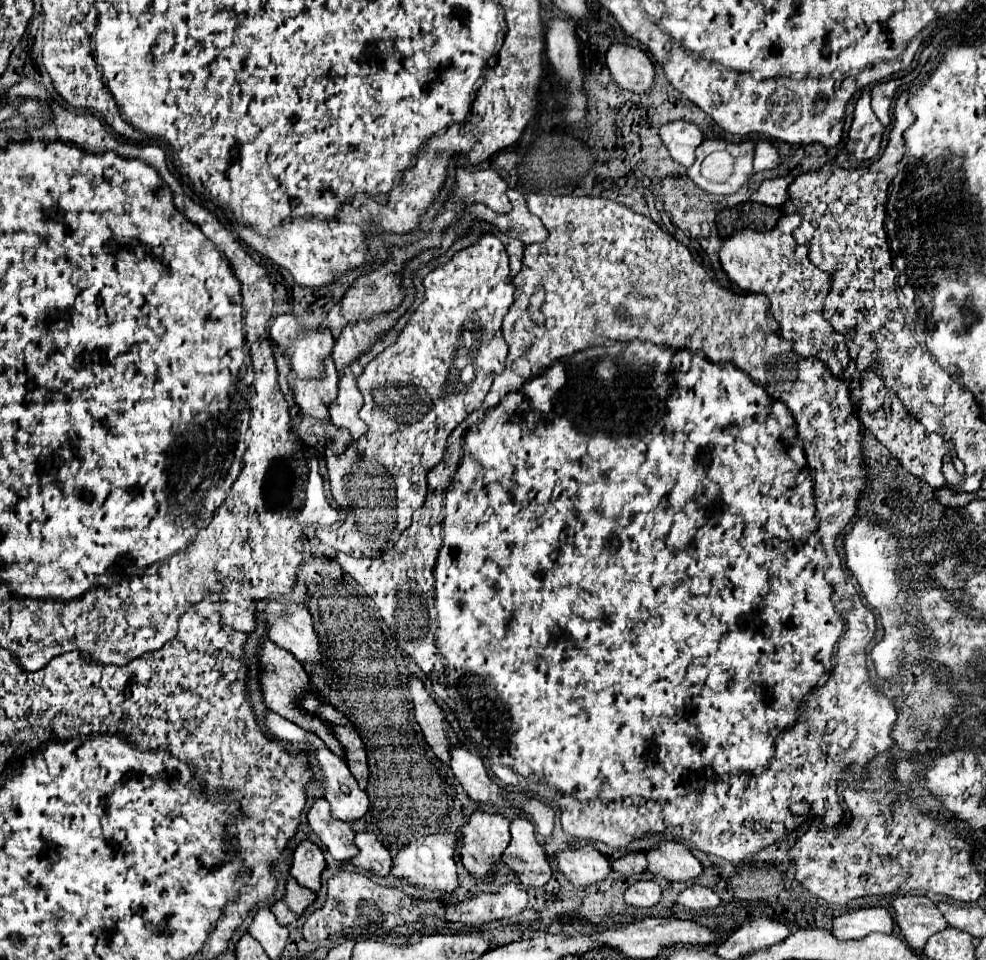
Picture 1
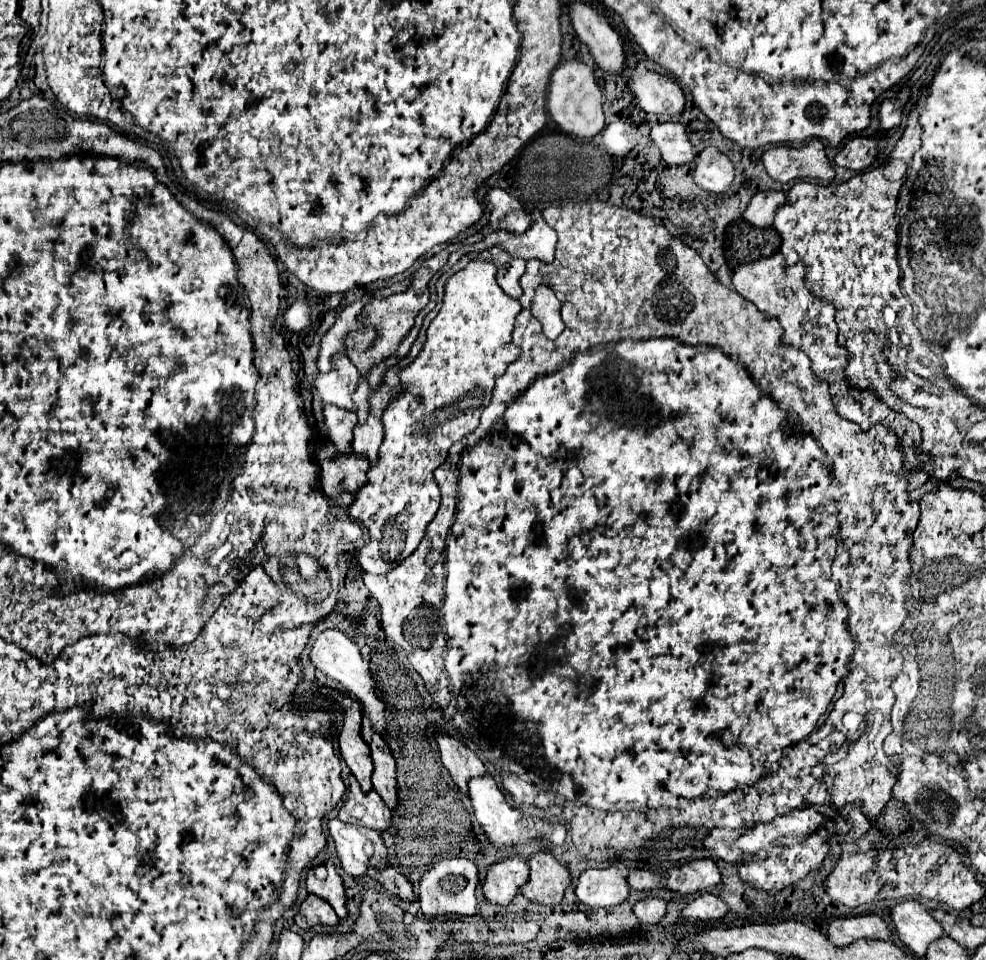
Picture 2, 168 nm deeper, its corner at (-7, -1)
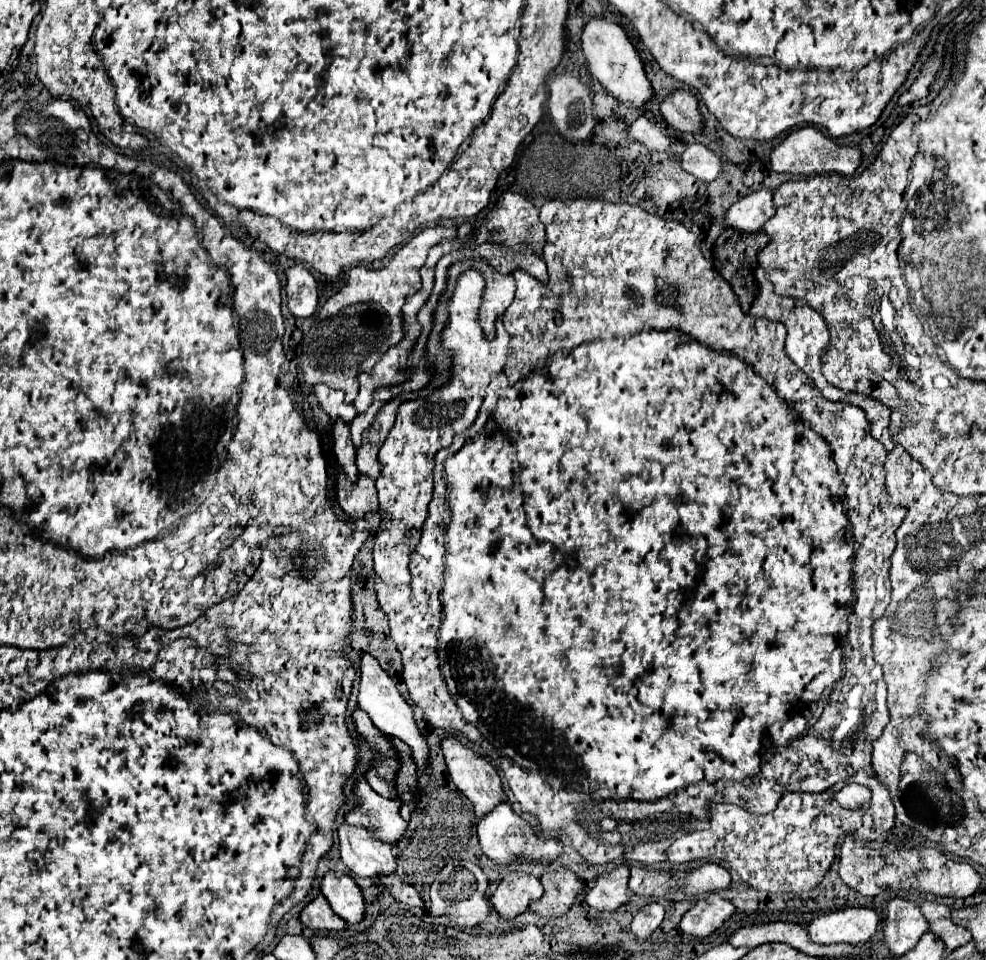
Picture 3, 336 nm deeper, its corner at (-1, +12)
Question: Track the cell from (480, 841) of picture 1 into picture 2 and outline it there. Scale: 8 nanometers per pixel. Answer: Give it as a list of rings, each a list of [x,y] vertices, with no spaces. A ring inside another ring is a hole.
[[[504,859],[488,869],[482,891],[490,903],[506,907],[520,893],[520,887],[528,883],[528,875],[530,875],[530,869],[526,861]]]

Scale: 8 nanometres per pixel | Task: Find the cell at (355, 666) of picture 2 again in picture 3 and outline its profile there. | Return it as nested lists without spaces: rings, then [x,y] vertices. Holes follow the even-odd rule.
[[[366,652],[360,654],[360,692],[358,692],[358,706],[370,716],[372,724],[388,734],[388,736],[394,736],[402,742],[406,742],[410,748],[412,748],[412,758],[414,762],[418,764],[418,768],[424,768],[426,762],[428,762],[428,744],[426,740],[422,738],[420,730],[416,728],[416,722],[414,722],[414,716],[412,716],[412,708],[410,704],[404,702],[404,698],[400,696],[400,692],[396,690],[392,678],[380,668],[380,664]]]

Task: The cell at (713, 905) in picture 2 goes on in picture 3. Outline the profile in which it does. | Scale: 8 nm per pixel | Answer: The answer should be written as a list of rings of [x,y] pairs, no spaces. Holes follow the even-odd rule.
[[[718,892],[708,894],[706,898],[698,900],[680,922],[680,930],[694,936],[708,936],[716,928],[722,926],[724,920],[728,920],[734,914],[732,902],[724,900]]]

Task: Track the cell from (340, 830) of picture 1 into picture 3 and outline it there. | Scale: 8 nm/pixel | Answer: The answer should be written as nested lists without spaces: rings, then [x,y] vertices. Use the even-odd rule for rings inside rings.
[[[342,822],[338,826],[340,860],[358,876],[390,874],[396,868],[394,852],[388,842],[382,842],[374,832]]]

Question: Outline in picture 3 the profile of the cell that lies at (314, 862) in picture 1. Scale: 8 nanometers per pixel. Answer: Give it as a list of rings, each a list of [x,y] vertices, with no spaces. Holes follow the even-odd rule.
[[[328,870],[320,880],[320,892],[330,902],[332,910],[348,924],[356,924],[364,916],[364,898],[352,876]]]

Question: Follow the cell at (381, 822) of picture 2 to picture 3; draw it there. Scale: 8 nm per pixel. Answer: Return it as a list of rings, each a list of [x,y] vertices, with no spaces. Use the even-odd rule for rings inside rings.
[[[362,778],[356,780],[352,794],[358,800],[358,804],[350,812],[346,812],[348,824],[360,824],[372,830],[380,840],[390,844],[402,838],[406,830],[406,822],[398,814],[400,810],[398,800],[376,794]]]

